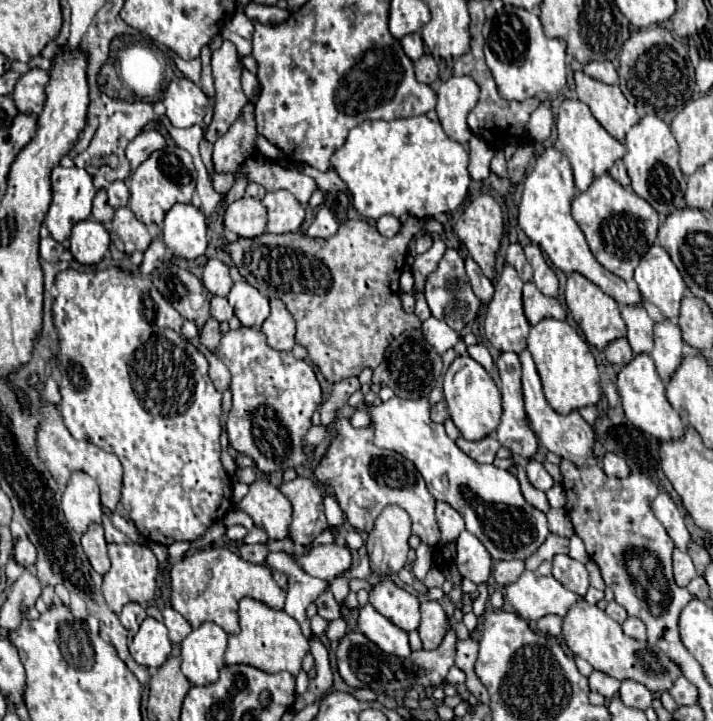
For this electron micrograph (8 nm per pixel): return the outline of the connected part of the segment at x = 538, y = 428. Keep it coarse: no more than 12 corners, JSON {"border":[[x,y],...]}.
{"border":[[528,349],[522,363],[524,409],[542,445],[576,465],[590,455],[592,427],[560,415],[544,399]]}

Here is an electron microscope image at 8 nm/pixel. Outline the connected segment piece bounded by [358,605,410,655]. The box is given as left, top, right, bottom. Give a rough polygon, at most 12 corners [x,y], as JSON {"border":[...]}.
{"border":[[372,605],[358,631],[390,655],[410,655],[406,631]]}

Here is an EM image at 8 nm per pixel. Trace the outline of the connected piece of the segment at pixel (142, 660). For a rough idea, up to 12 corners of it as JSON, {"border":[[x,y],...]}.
{"border":[[146,617],[130,645],[134,661],[156,669],[168,659],[166,625]]}

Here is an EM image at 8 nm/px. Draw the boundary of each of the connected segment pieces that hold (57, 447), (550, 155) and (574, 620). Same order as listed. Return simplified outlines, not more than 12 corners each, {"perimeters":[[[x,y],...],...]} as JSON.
{"perimeters":[[[44,401],[38,457],[54,481],[72,471],[98,481],[102,505],[120,501],[122,463],[90,441],[76,441],[56,405]],[[554,145],[524,179],[520,229],[564,273],[622,303],[640,293],[606,271],[570,215],[574,177]],[[580,599],[562,617],[574,655],[668,691],[678,667]]]}

